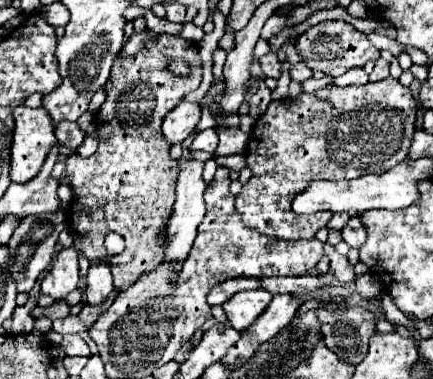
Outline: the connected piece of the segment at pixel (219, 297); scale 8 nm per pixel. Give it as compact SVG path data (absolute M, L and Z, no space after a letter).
M229 279L225 283L219 283L217 287L213 287L207 295L207 301L211 305L223 305L225 301L229 301L237 291L245 291L245 289L259 289L261 287L261 279Z

